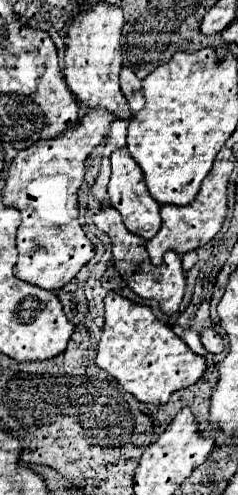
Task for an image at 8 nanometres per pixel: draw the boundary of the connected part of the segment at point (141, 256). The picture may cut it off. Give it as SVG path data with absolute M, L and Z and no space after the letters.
M103 206L101 210L97 210L95 216L93 216L93 222L95 222L95 226L101 232L105 232L111 238L113 264L115 264L117 272L121 274L121 278L127 282L127 286L135 294L139 294L141 298L157 300L163 314L177 312L179 302L181 302L183 292L185 292L185 272L181 268L181 258L175 252L167 252L163 264L161 266L153 266L149 256L147 256L147 250L145 250L145 240L135 236L135 234L131 234L131 232L127 232L119 212L115 212L115 208L111 208L111 206Z

